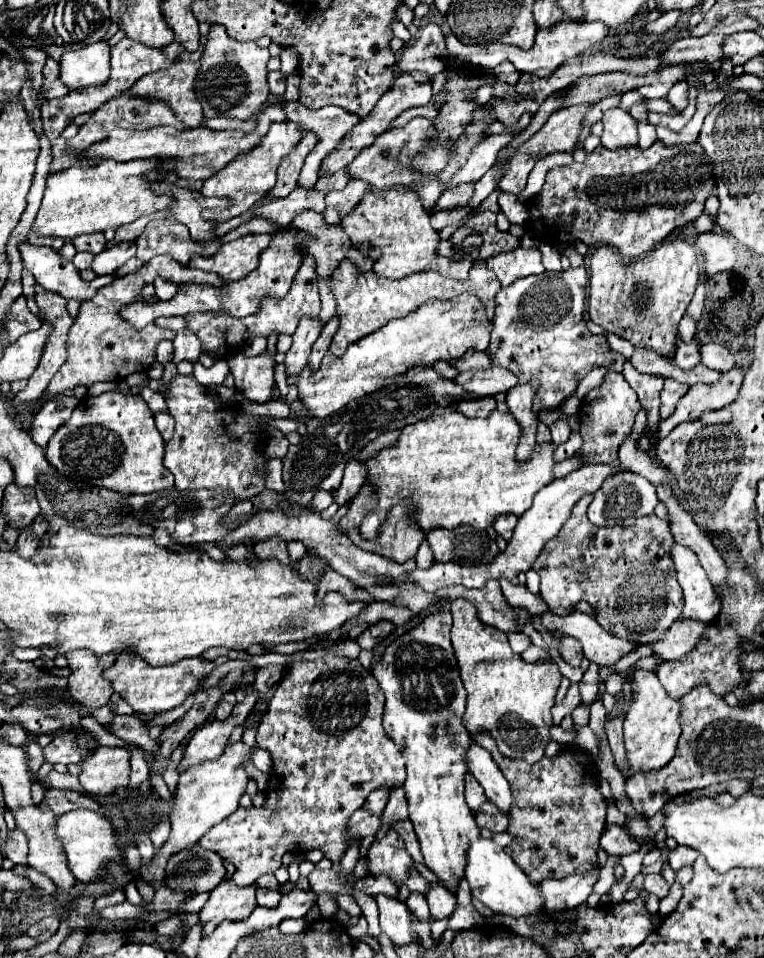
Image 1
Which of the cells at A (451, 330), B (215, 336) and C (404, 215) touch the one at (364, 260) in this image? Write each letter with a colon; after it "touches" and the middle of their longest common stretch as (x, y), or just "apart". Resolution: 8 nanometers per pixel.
A: apart
B: touches (315, 264)
C: touches (346, 233)

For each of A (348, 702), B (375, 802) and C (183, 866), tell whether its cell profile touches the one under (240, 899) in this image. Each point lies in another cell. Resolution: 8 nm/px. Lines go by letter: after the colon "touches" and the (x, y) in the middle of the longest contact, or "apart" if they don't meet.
A: touches (241, 885)
B: apart
C: touches (217, 884)

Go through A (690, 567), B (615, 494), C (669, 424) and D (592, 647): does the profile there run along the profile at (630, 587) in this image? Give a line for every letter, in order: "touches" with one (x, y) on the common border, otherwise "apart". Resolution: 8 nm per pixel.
A: touches (673, 561)
B: touches (618, 525)
C: apart
D: touches (613, 634)

